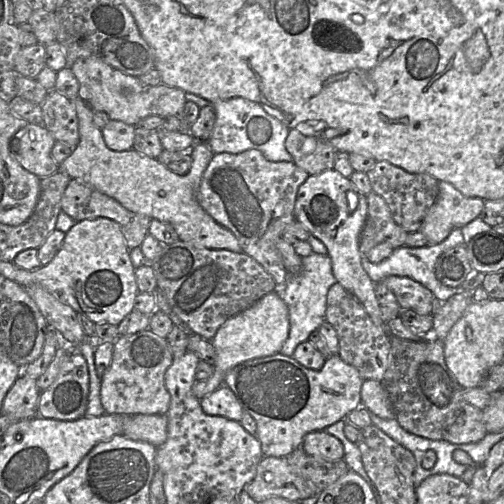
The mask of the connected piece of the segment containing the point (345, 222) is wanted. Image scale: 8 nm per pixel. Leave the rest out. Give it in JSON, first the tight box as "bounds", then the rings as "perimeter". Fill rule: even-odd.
{"bounds":[294,169,387,329],"perimeter":[[[335,169],[309,175],[298,188],[294,208],[296,221],[326,246],[336,281],[363,305],[377,326],[387,329],[387,323],[381,317],[380,305],[375,296],[375,283],[361,264],[359,239],[367,212],[367,197],[357,189],[349,177],[343,176]]]}

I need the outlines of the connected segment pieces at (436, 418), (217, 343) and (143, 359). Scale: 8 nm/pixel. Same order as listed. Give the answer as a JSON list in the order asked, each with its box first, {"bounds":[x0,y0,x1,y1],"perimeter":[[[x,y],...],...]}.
[{"bounds":[381,334,468,440],"perimeter":[[[431,334],[418,341],[409,341],[391,336],[390,344],[389,366],[381,382],[390,399],[396,420],[403,429],[412,434],[430,440],[443,440],[444,430],[447,430],[448,425],[457,423],[459,418],[465,420],[463,406],[464,403],[468,404],[463,398],[464,388],[458,383],[446,365],[444,342],[436,340],[434,335]]]},{"bounds":[192,291,289,400],"perimeter":[[[274,291],[264,295],[246,310],[229,318],[211,340],[215,350],[213,374],[206,380],[195,381],[192,386],[193,395],[201,400],[224,385],[226,373],[240,363],[280,353],[288,337],[289,326],[287,305]]]},{"bounds":[100,328,173,415],"perimeter":[[[149,328],[131,335],[120,335],[114,342],[111,364],[101,377],[100,397],[106,414],[166,415],[170,394],[165,385],[165,372],[173,359],[167,339]]]}]

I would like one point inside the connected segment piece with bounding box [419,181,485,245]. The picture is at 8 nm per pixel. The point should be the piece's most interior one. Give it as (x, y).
(451, 210)

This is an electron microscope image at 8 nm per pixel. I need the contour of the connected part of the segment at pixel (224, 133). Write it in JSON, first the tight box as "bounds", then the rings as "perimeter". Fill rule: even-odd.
{"bounds":[185,92,293,162],"perimeter":[[[187,92],[185,96],[186,101],[192,101],[200,108],[205,106],[214,107],[216,121],[212,134],[206,141],[214,154],[223,152],[238,154],[256,149],[269,161],[293,162],[293,157],[285,148],[285,141],[290,129],[277,118],[268,114],[260,104],[242,97],[209,101],[193,93]]]}

